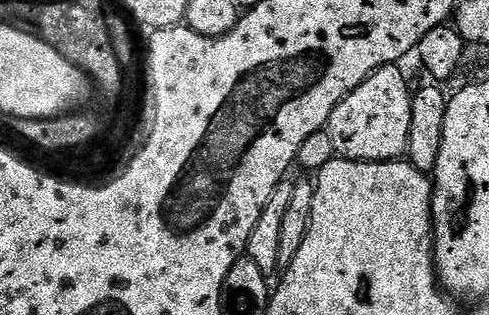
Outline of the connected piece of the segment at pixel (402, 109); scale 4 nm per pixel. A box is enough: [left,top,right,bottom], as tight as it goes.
[327,64,413,161]

